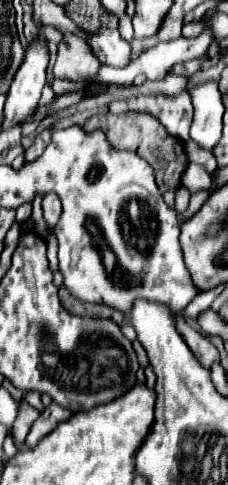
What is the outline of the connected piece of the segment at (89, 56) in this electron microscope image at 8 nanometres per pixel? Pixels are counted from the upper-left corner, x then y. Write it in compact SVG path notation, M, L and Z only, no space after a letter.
M67 34L63 36L57 52L57 62L53 68L55 78L65 78L71 82L85 82L99 74L101 60L93 54L89 44L75 36Z

